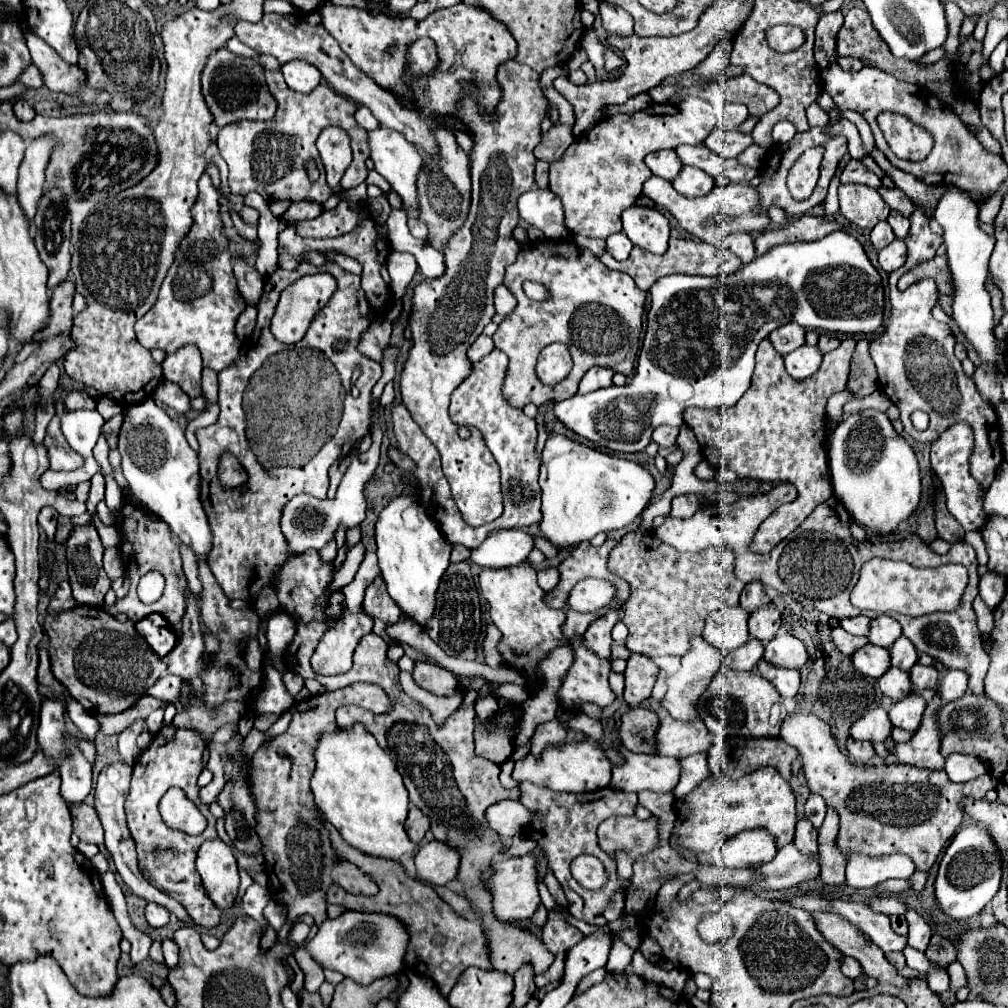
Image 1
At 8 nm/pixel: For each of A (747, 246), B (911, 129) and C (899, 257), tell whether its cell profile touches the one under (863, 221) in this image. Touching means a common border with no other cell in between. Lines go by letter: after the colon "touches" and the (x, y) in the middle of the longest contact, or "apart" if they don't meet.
A: apart
B: apart
C: apart

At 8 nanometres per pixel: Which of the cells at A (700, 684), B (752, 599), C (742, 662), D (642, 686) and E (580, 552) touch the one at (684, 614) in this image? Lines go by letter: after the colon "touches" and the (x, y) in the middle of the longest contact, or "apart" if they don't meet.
A: touches (690, 644)
B: touches (740, 594)
C: apart
D: touches (642, 653)
E: touches (618, 576)

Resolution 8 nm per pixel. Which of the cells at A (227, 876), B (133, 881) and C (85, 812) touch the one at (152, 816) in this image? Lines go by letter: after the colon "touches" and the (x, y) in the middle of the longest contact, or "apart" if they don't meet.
A: touches (200, 875)
B: touches (142, 873)
C: apart

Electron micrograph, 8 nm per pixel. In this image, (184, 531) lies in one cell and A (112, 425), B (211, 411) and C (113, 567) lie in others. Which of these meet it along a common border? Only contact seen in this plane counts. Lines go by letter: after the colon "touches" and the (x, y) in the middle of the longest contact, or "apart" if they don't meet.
A: touches (119, 430)
B: touches (189, 443)
C: apart

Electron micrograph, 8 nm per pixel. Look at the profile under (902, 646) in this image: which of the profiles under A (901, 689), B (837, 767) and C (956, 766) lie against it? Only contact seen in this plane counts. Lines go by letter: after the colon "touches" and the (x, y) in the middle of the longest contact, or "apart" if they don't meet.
A: touches (900, 669)
B: apart
C: apart

